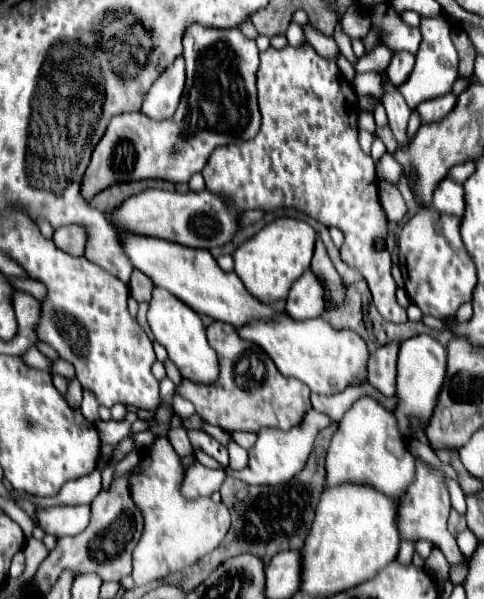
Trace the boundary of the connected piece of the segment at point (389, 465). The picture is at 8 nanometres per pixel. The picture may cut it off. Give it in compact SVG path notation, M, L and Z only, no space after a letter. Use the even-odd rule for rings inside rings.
M359 397L339 421L337 433L331 439L327 453L327 485L367 483L389 497L405 495L415 479L415 459L405 449L397 417L385 409L375 397Z

